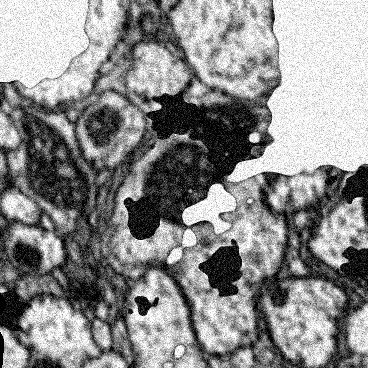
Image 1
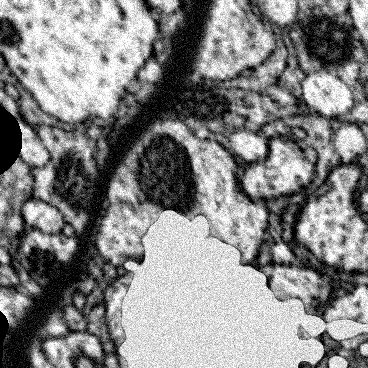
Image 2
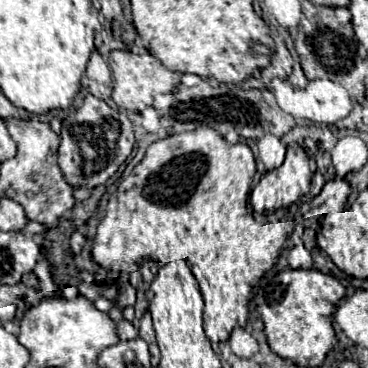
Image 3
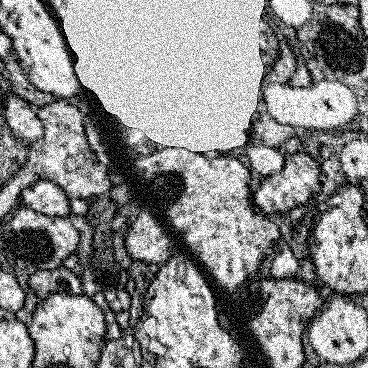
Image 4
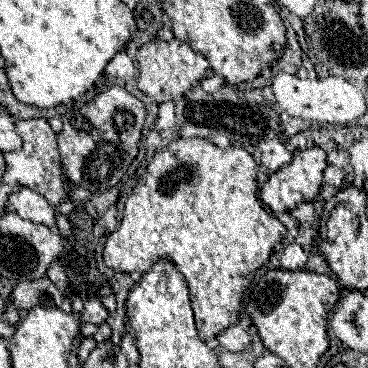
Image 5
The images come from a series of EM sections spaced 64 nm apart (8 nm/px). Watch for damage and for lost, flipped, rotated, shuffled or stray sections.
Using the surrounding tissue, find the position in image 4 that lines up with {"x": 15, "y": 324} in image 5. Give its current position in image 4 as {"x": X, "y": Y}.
{"x": 36, "y": 313}

